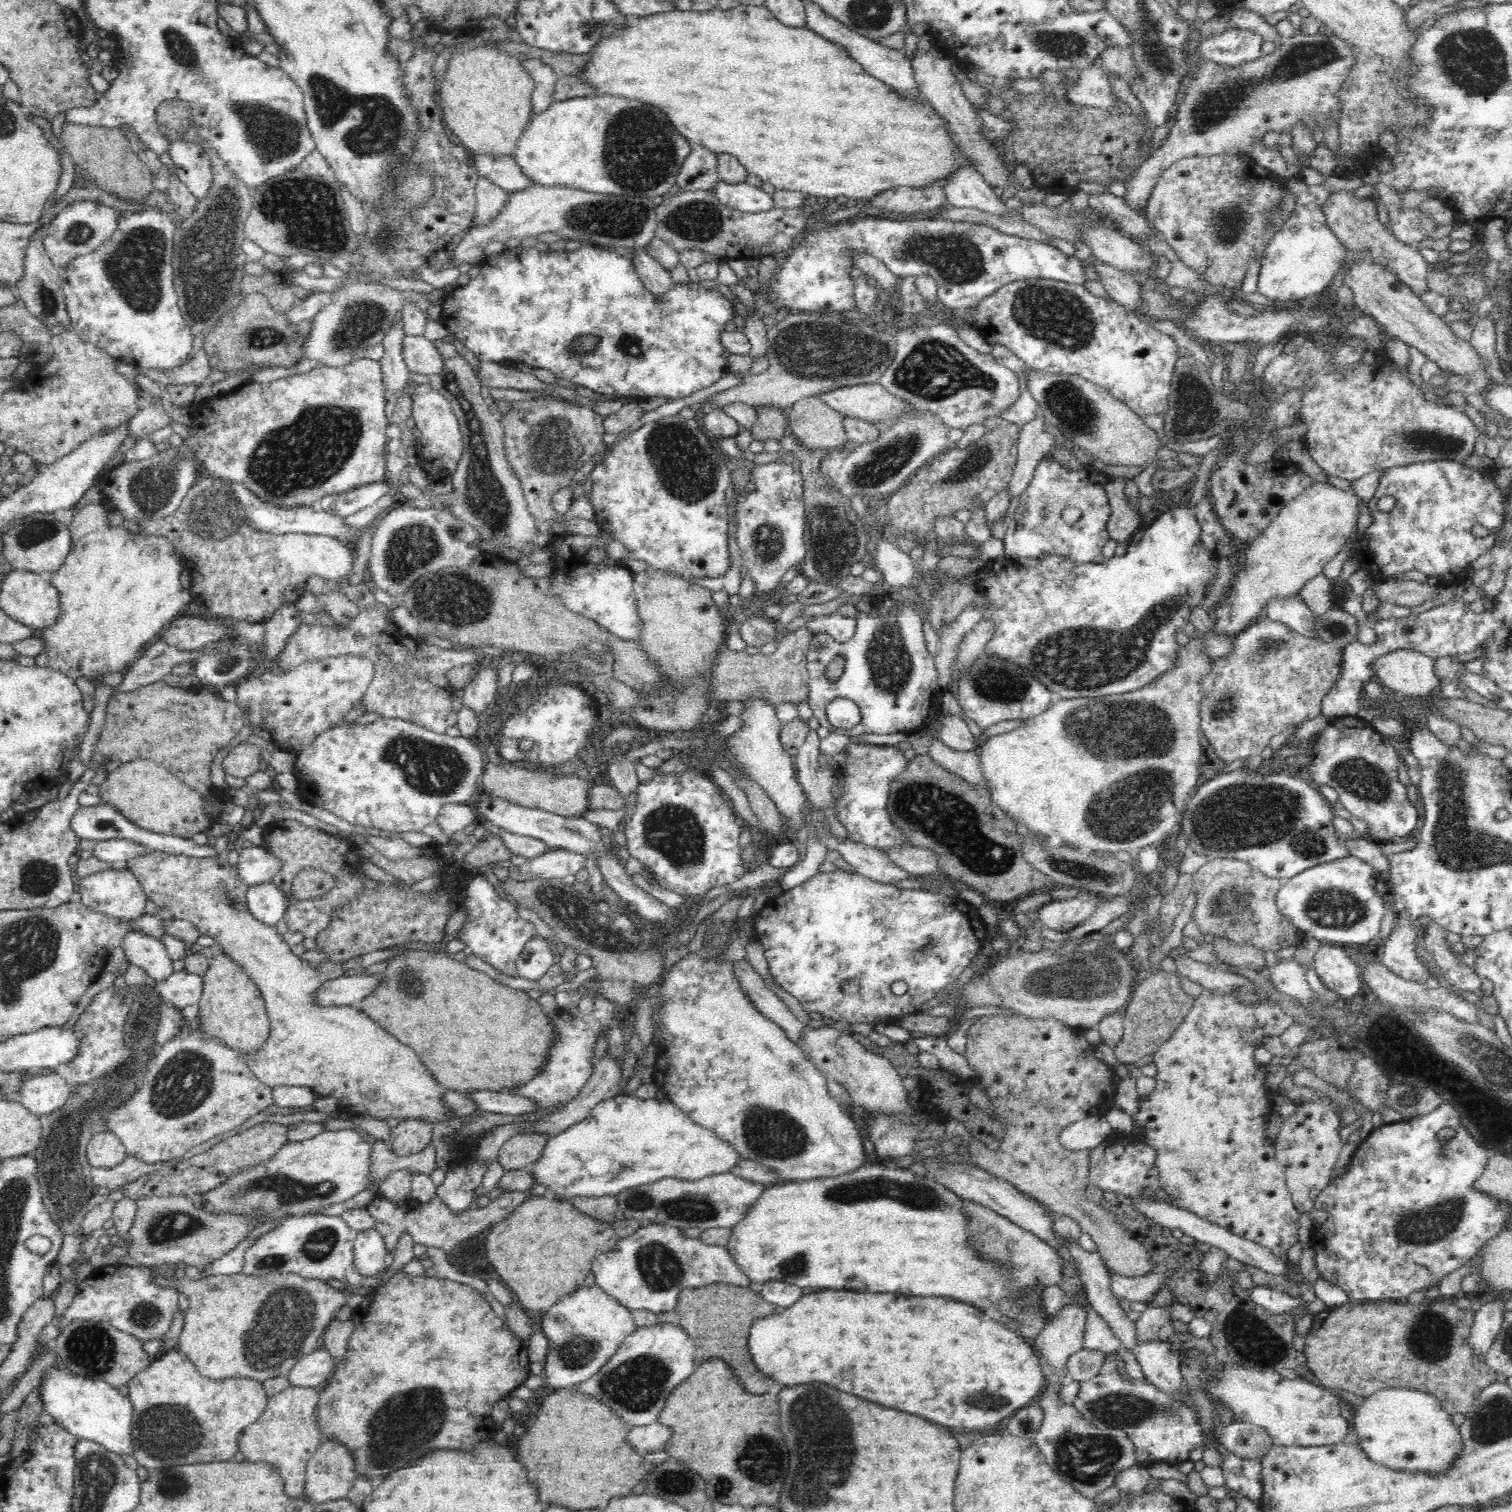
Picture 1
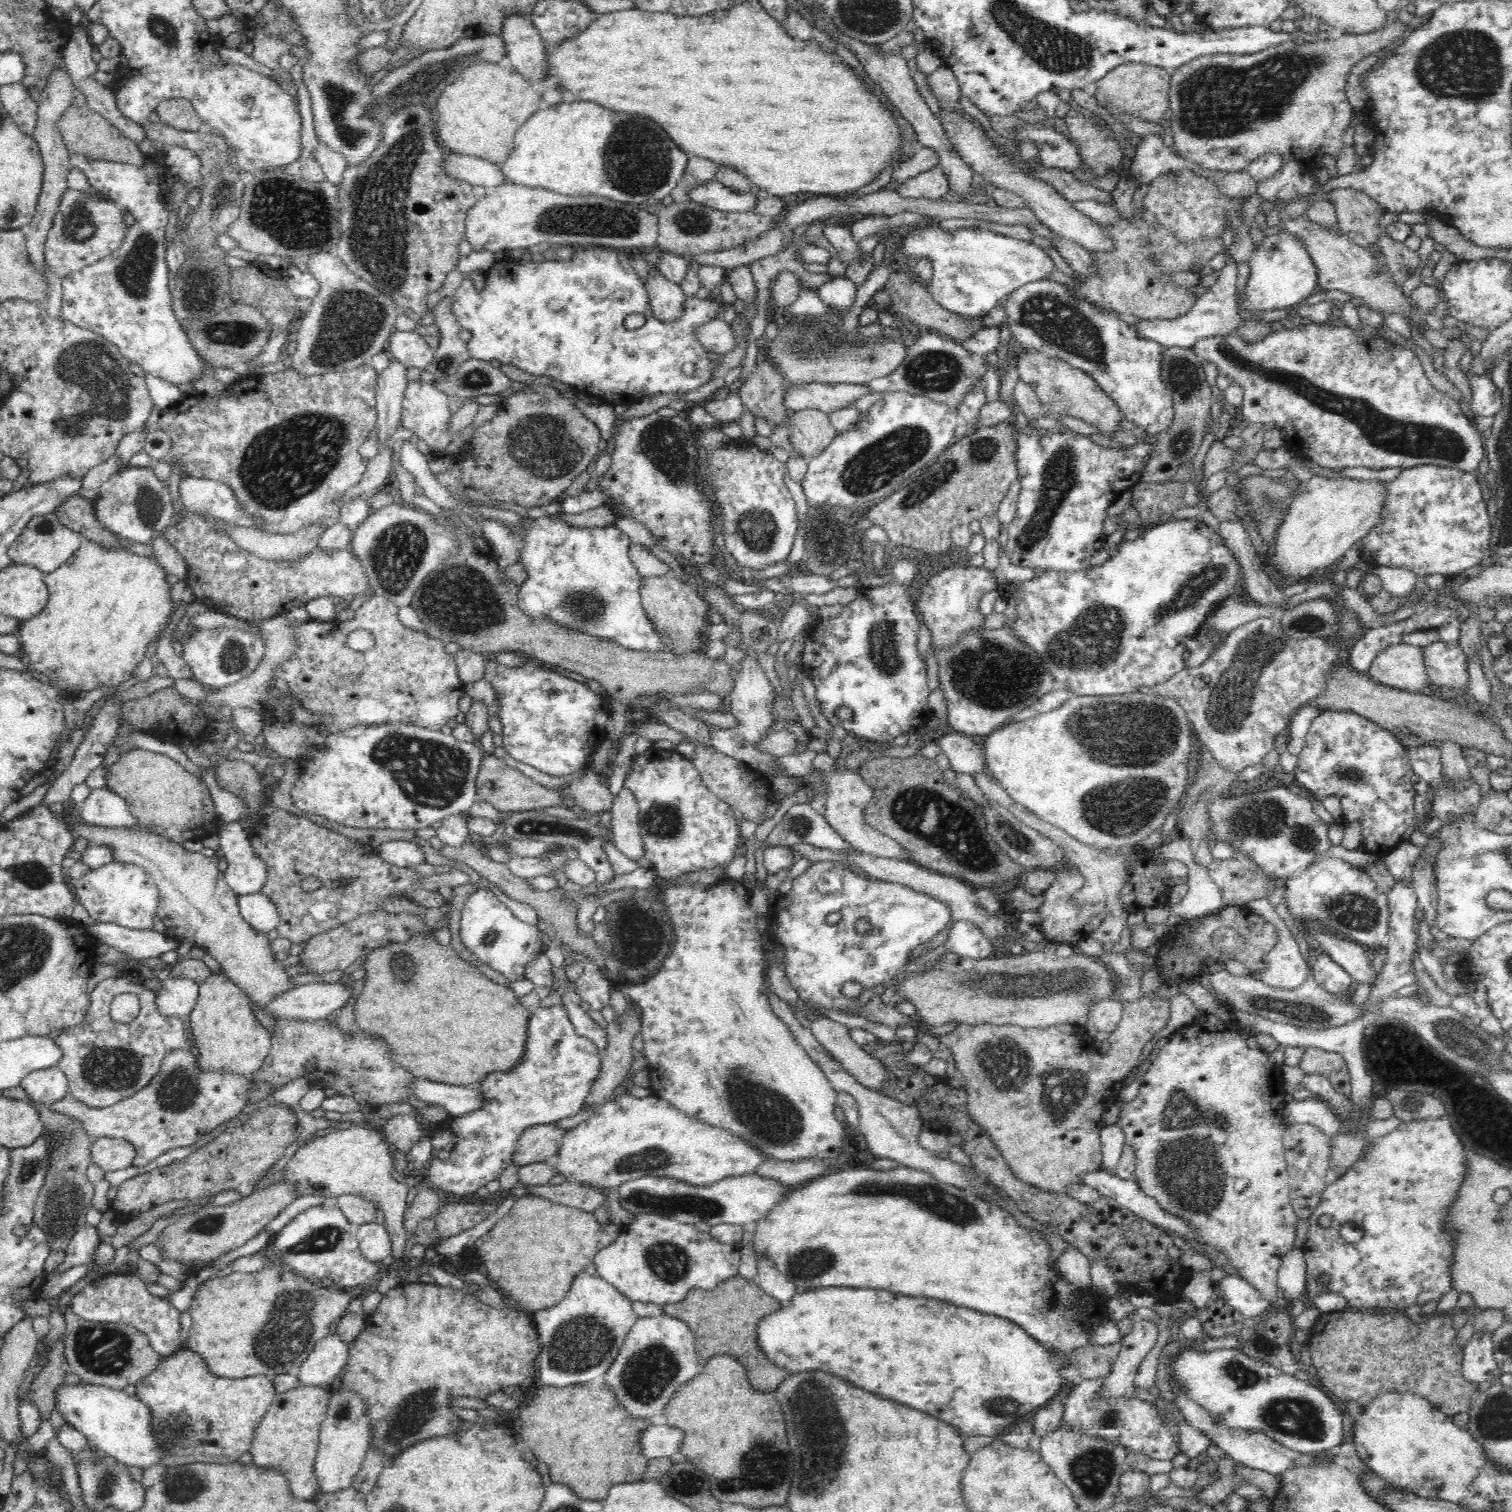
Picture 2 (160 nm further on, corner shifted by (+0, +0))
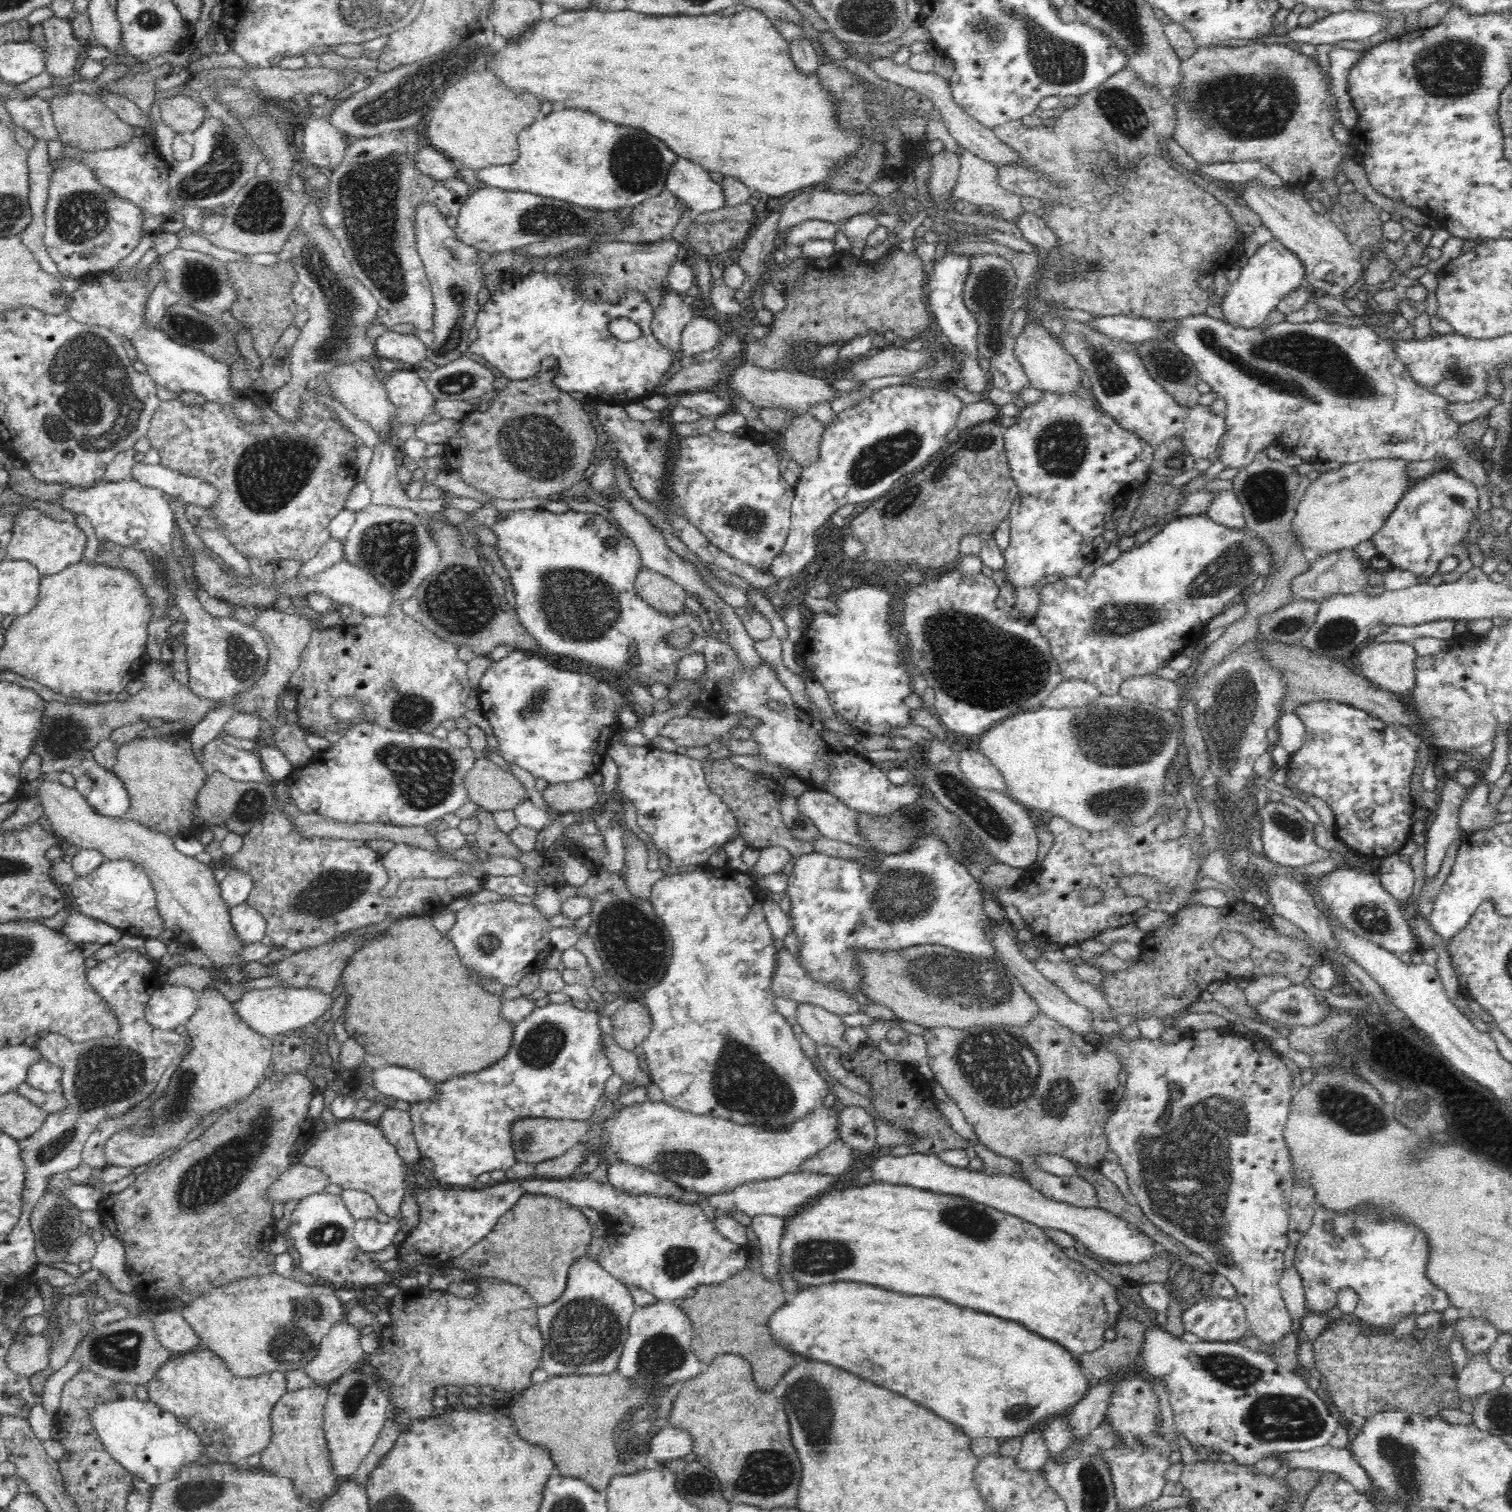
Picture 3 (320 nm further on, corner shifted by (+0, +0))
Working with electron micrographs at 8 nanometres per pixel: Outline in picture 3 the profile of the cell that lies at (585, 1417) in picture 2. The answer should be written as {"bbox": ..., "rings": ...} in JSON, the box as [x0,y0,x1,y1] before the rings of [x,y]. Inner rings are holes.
{"bbox":[504,1371,674,1493],"rings":[[[616,1371],[598,1377],[548,1378],[526,1388],[516,1402],[510,1402],[512,1408],[504,1412],[510,1412],[522,1440],[550,1452],[562,1476],[583,1480],[602,1493],[614,1476],[634,1475],[646,1468],[649,1442],[668,1424],[674,1401],[672,1398],[670,1402],[670,1394],[666,1392],[654,1396],[654,1393],[632,1388]]]}

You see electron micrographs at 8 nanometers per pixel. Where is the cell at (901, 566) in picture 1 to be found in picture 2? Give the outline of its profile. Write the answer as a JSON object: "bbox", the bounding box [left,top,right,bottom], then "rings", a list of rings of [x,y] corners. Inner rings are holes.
{"bbox":[801,556,934,745],"rings":[[[902,556],[890,570],[890,581],[880,587],[858,589],[856,599],[844,605],[836,617],[815,623],[805,634],[801,670],[812,680],[817,690],[817,703],[825,719],[832,725],[840,725],[852,736],[866,742],[891,745],[900,734],[922,732],[928,720],[934,717],[930,711],[930,682],[928,664],[918,652],[919,613],[912,598],[910,584],[921,567],[909,556]],[[842,705],[854,709],[854,720],[846,724],[835,717],[834,711]]]}

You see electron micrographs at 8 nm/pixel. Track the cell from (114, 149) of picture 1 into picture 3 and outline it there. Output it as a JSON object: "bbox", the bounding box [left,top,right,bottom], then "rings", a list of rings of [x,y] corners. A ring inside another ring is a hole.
{"bbox":[51,92,134,151],"rings":[[[73,92],[51,100],[53,121],[60,140],[81,151],[110,150],[126,146],[134,137],[134,127],[124,122],[105,102],[93,94]]]}

